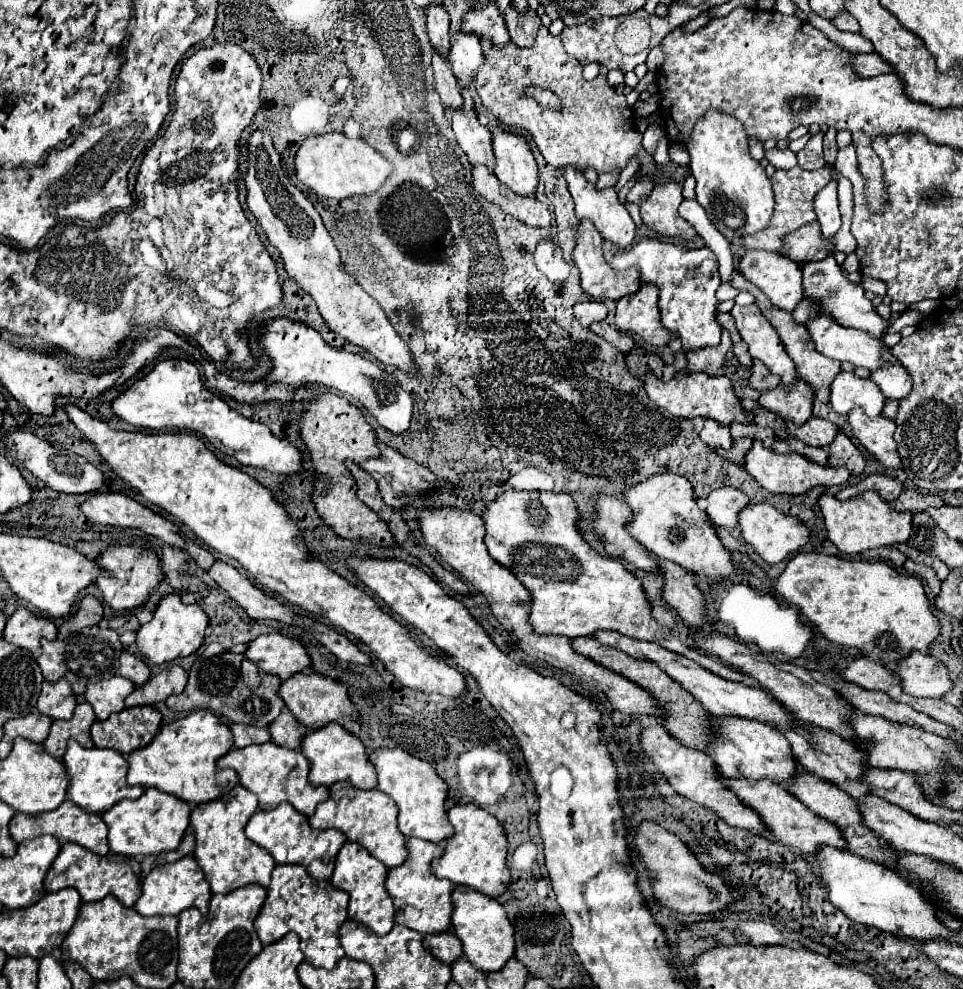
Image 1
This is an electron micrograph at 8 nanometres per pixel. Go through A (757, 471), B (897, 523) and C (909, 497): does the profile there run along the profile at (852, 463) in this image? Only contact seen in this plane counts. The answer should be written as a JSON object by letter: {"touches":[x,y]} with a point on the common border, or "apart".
{"A":{"touches":[841,466]},"B":"apart","C":"apart"}

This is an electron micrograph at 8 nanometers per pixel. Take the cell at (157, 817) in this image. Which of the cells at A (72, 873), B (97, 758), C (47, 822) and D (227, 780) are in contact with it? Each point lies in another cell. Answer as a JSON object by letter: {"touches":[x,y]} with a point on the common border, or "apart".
{"A":{"touches":[118,854]},"B":{"touches":[123,800]},"C":{"touches":[107,832]},"D":{"touches":[169,793]}}

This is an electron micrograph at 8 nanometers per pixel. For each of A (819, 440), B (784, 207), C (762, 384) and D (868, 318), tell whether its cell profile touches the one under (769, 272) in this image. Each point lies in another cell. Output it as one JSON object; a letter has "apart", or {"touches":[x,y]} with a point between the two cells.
{"A":"apart","B":{"touches":[763,249]},"C":"apart","D":{"touches":[801,280]}}

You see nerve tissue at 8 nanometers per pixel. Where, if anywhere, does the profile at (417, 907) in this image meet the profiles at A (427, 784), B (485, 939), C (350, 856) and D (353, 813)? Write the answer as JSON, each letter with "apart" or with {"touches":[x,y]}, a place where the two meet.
{"A":{"touches":[425,839]},"B":{"touches":[451,907]},"C":{"touches":[390,896]},"D":{"touches":[405,858]}}

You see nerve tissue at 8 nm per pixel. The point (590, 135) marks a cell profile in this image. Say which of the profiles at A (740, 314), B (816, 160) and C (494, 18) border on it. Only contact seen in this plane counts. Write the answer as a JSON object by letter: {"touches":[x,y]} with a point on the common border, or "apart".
{"A":"apart","B":"apart","C":{"touches":[502,45]}}

